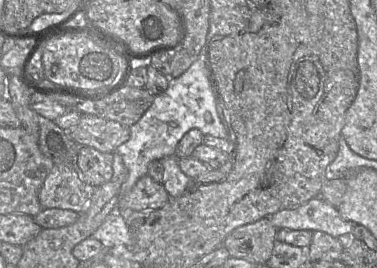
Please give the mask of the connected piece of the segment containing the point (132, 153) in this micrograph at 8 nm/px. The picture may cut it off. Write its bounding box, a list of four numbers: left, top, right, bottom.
[113,48,228,197]

